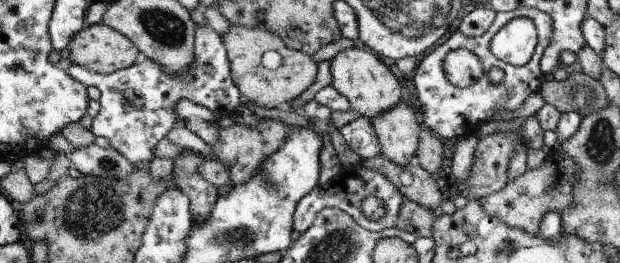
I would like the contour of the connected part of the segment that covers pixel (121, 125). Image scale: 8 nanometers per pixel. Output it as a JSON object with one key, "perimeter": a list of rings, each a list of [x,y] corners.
{"perimeter":[[[209,25],[197,26],[195,35],[195,65],[184,73],[173,73],[169,75],[162,69],[162,66],[155,60],[147,58],[141,64],[133,64],[130,68],[122,69],[116,73],[100,74],[87,68],[72,65],[68,74],[73,76],[84,86],[93,86],[101,93],[99,102],[99,114],[94,117],[91,131],[95,137],[106,138],[115,151],[119,151],[129,163],[136,168],[141,162],[150,162],[155,158],[157,144],[167,136],[168,132],[174,128],[175,122],[180,118],[175,114],[175,106],[181,100],[188,100],[197,105],[202,105],[221,116],[225,112],[231,112],[241,104],[242,95],[235,82],[231,82],[232,70],[231,60],[228,58],[227,48],[224,46],[221,36],[209,28]]]}

